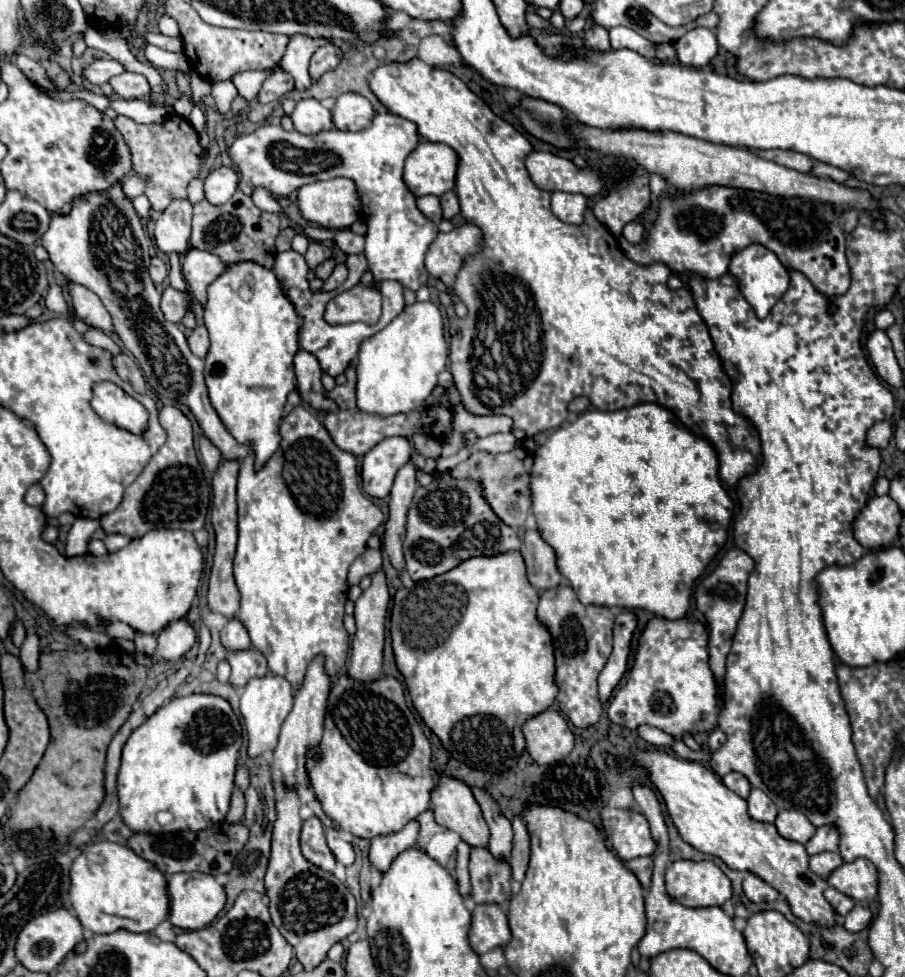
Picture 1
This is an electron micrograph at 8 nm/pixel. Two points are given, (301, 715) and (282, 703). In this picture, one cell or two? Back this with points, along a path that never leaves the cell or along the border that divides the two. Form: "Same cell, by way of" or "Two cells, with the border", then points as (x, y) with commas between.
Two cells, with the border (271, 753), (278, 743), (282, 724), (284, 724), (284, 720), (292, 711), (295, 689)

